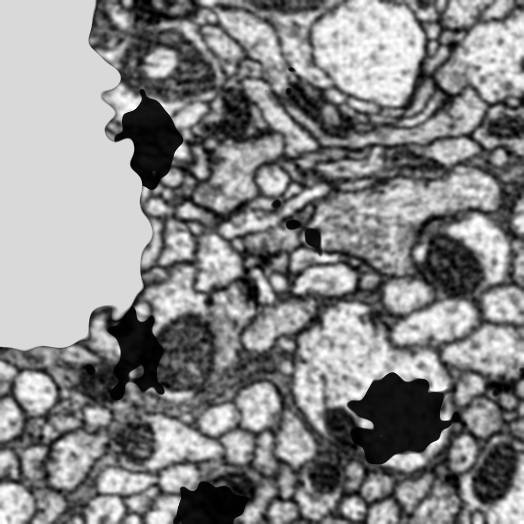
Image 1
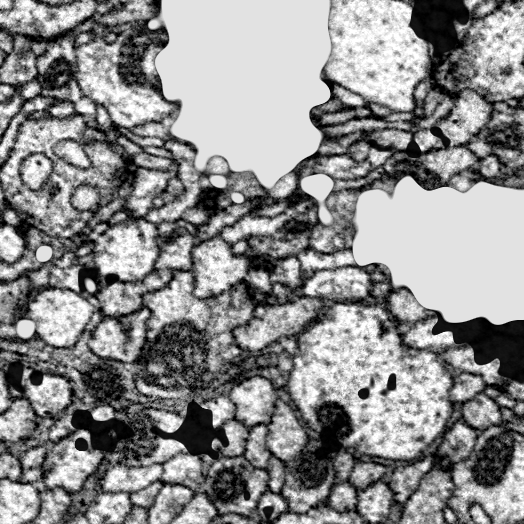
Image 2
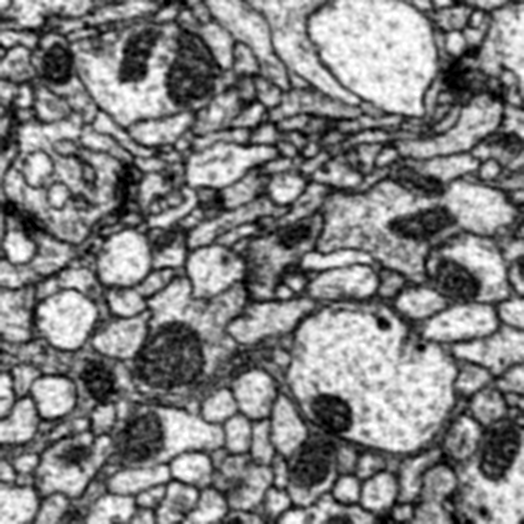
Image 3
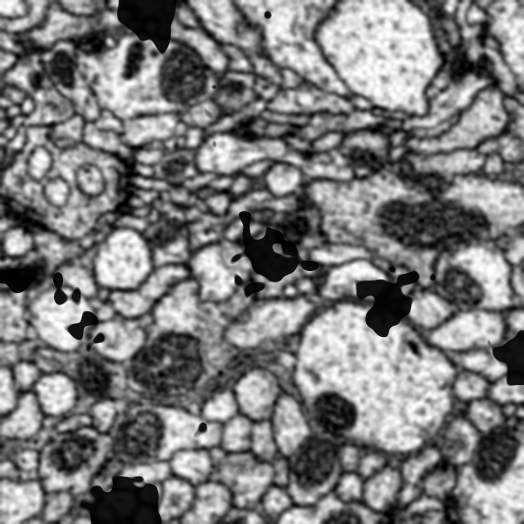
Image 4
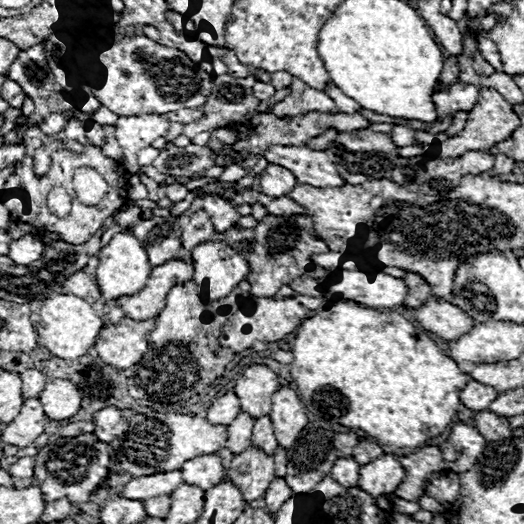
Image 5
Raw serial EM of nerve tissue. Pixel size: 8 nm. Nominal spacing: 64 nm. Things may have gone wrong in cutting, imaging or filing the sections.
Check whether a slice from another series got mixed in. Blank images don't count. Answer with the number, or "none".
none

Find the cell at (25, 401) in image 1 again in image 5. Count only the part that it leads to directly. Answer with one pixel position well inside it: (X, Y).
(62, 401)

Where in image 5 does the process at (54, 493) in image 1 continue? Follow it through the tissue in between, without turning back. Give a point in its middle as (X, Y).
(55, 511)

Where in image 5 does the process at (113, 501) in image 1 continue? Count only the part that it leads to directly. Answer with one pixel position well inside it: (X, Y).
(119, 513)

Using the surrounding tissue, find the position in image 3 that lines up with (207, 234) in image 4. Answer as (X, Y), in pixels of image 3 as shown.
(202, 239)

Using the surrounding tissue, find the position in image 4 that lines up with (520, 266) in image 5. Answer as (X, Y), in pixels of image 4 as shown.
(506, 259)

